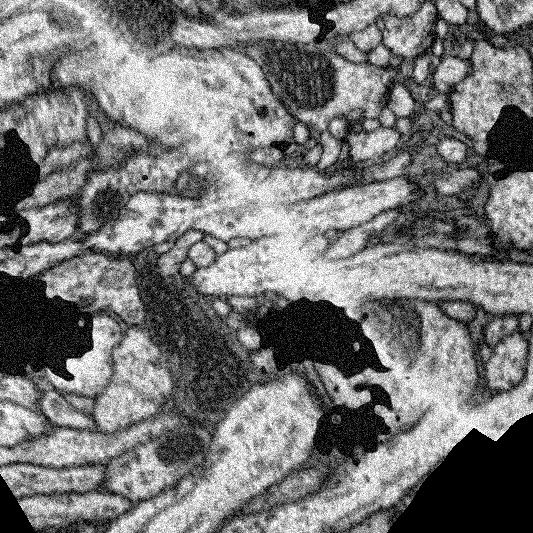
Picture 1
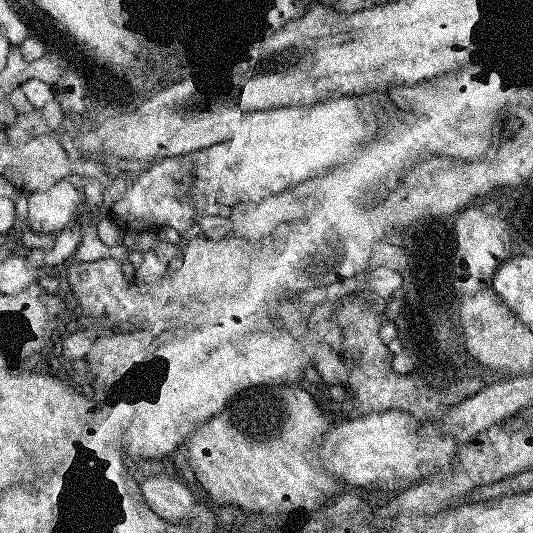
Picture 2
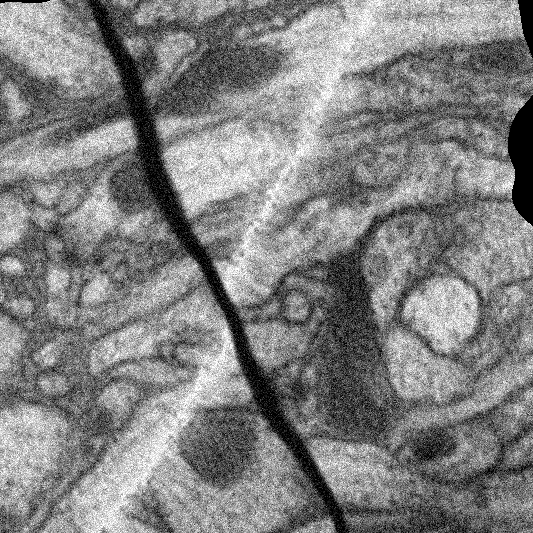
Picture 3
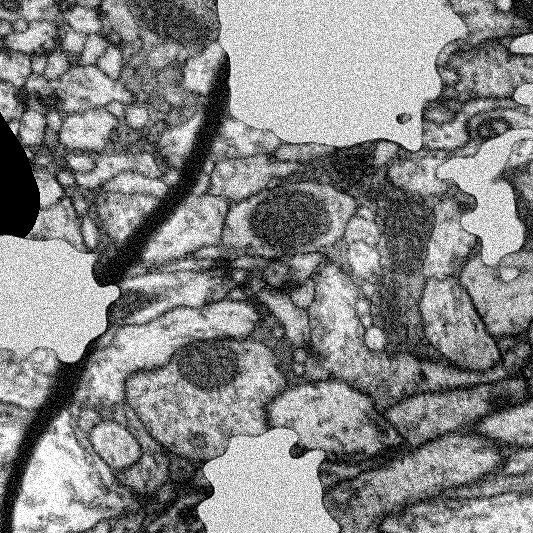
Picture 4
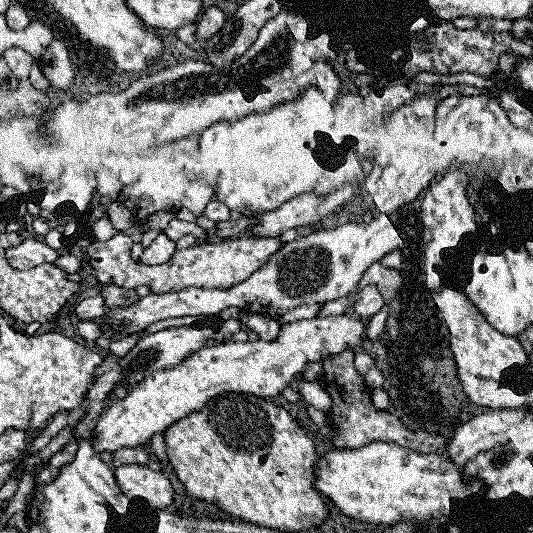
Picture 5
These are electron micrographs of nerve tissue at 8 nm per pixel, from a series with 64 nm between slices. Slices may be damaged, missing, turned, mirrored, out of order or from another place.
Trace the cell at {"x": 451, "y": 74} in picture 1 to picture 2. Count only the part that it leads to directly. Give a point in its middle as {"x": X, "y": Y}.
{"x": 12, "y": 276}

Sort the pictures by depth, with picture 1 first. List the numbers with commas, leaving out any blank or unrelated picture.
1, 3, 5, 2, 4

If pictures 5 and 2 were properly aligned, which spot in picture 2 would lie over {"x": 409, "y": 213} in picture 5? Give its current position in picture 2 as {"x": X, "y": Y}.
{"x": 441, "y": 231}

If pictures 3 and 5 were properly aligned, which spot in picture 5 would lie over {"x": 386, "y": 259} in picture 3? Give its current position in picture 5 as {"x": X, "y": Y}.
{"x": 444, "y": 215}

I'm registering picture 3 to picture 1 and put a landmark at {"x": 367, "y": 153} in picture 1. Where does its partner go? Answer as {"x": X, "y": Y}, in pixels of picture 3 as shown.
{"x": 108, "y": 297}

